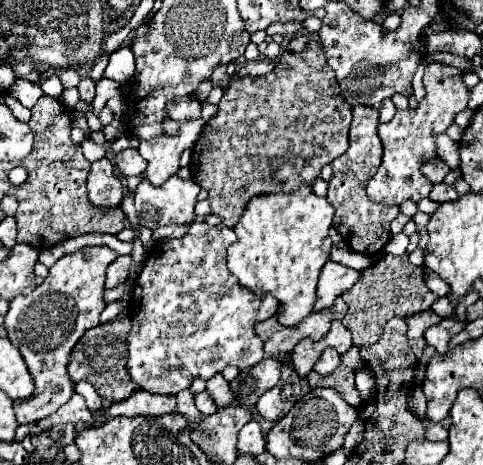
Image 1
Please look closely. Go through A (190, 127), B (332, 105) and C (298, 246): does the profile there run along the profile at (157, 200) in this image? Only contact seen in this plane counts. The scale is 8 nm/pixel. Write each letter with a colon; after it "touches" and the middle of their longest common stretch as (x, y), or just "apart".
A: touches (156, 185)
B: touches (197, 182)
C: apart

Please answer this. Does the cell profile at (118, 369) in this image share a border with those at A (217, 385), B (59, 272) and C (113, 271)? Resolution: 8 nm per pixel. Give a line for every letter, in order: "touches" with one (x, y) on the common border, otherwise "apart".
A: apart
B: touches (72, 352)
C: apart

